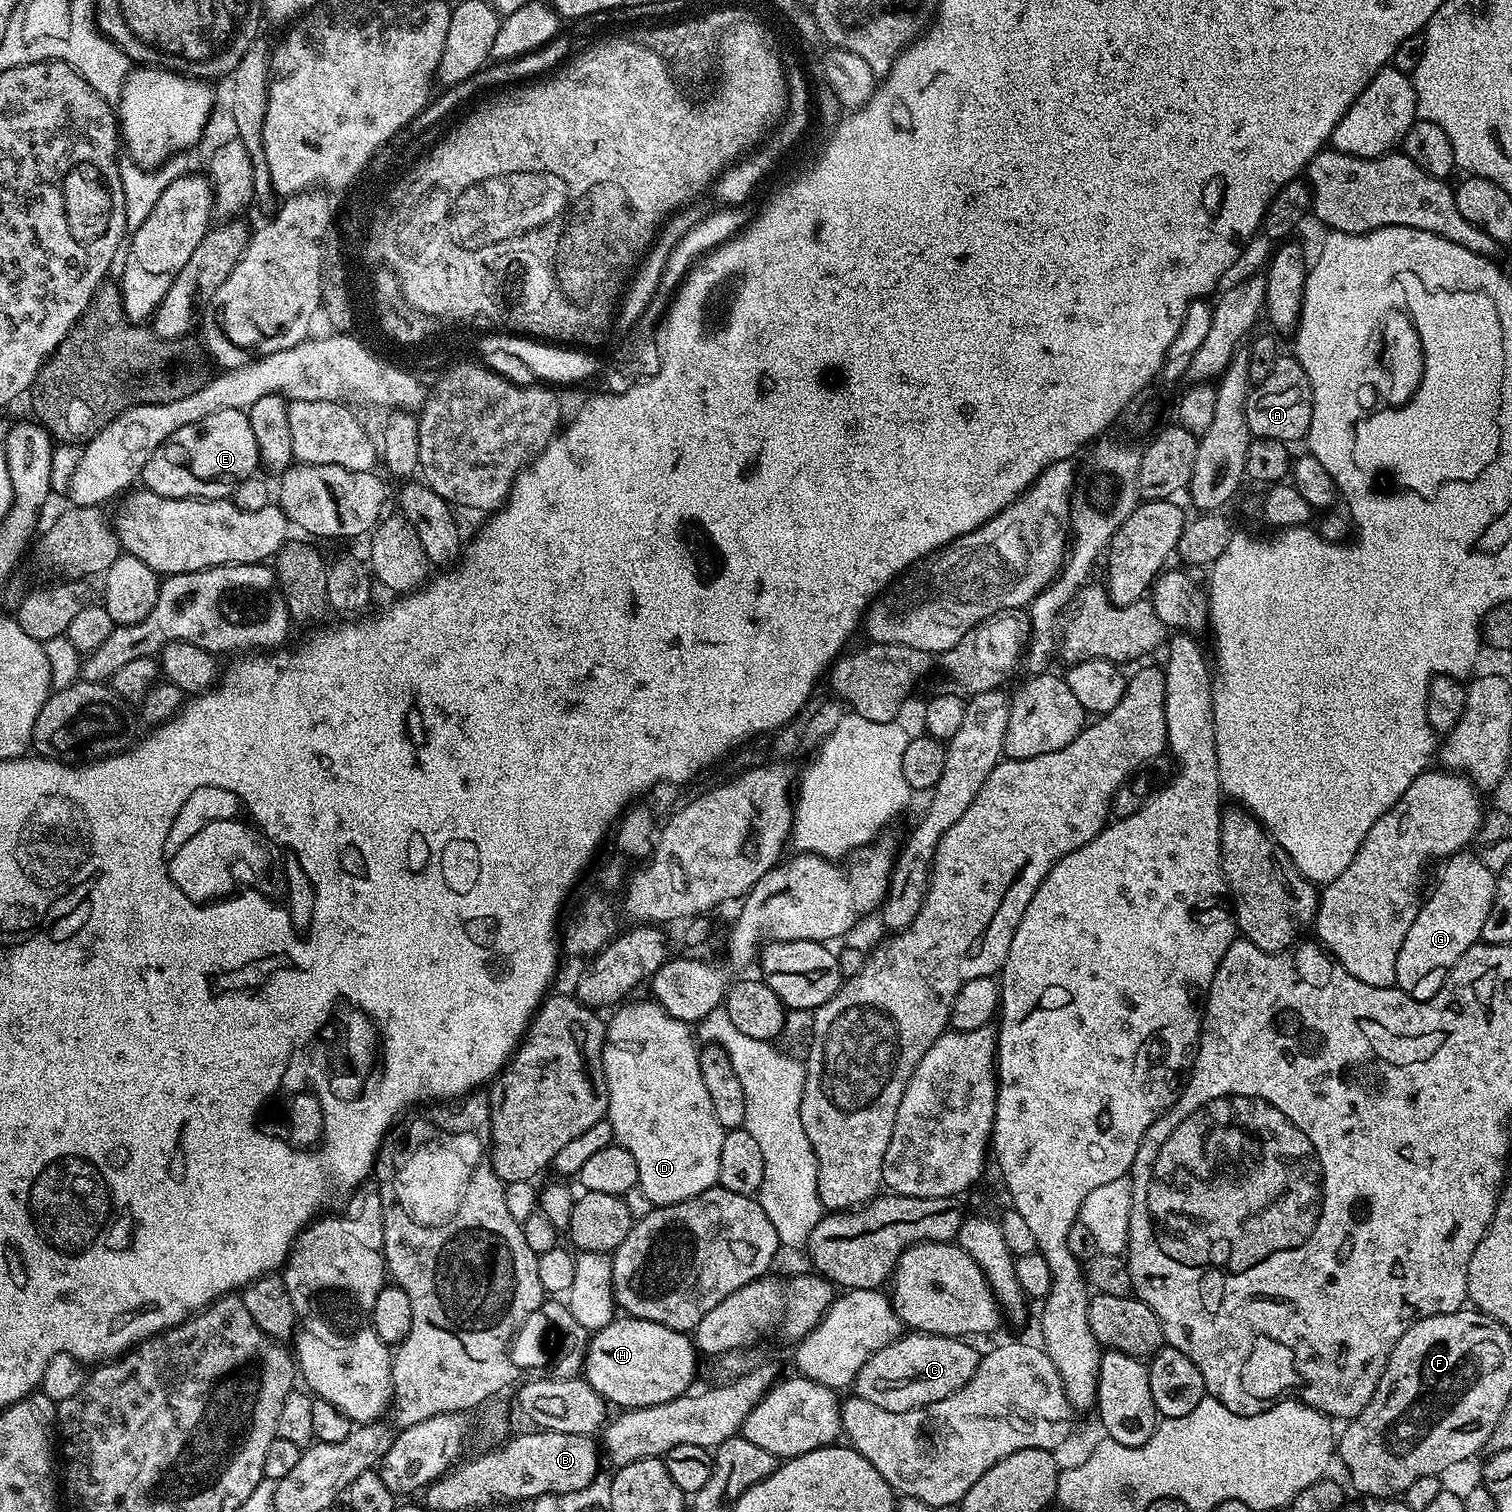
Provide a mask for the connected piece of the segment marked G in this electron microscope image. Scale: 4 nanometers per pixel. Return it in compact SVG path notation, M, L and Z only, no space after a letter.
M1471 851L1455 852L1443 861L1442 867L1436 889L1429 896L1427 893L1414 926L1402 938L1402 950L1398 950L1395 987L1414 1000L1434 998L1448 969L1478 943L1496 893L1497 873L1482 866Z

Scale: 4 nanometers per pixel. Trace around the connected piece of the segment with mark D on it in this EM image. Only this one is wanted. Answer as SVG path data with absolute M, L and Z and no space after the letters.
M645 998L637 1004L625 1003L623 1006L617 1007L611 1013L612 1021L609 1019L606 1024L606 1035L604 1038L604 1081L608 1087L608 1110L606 1119L608 1125L612 1128L612 1139L620 1147L625 1148L634 1158L634 1166L638 1166L638 1188L644 1191L644 1196L649 1200L649 1205L659 1206L662 1204L677 1204L678 1202L686 1202L690 1198L694 1198L698 1194L702 1194L706 1190L717 1187L720 1179L718 1178L718 1166L722 1163L722 1142L724 1141L725 1128L722 1122L718 1122L718 1114L714 1114L714 1106L710 1103L710 1094L706 1091L706 1082L702 1082L702 1070L700 1064L688 1064L690 1070L682 1070L682 1064L674 1064L674 1068L670 1068L668 1064L654 1064L650 1066L650 1050L652 1050L652 1040L689 1040L686 1034L694 1034L693 1029L685 1024L683 1020L674 1018L670 1015L662 1005L653 1002L651 999Z

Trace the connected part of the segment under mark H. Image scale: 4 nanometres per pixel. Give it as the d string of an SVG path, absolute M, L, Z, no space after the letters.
M624 1314L591 1333L582 1372L609 1405L617 1404L620 1410L645 1408L670 1402L693 1387L696 1356L698 1349L689 1333Z

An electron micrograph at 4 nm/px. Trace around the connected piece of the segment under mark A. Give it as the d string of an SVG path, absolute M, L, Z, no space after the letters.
M1277 355L1274 370L1266 374L1262 383L1255 385L1246 398L1246 422L1253 437L1278 438L1285 442L1303 441L1308 434L1312 417L1312 391L1306 370L1295 355Z

